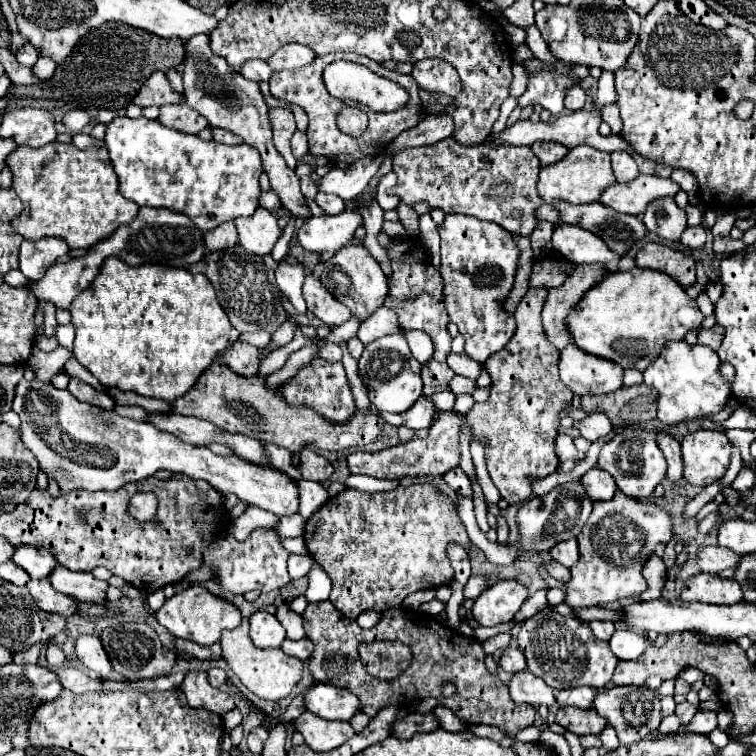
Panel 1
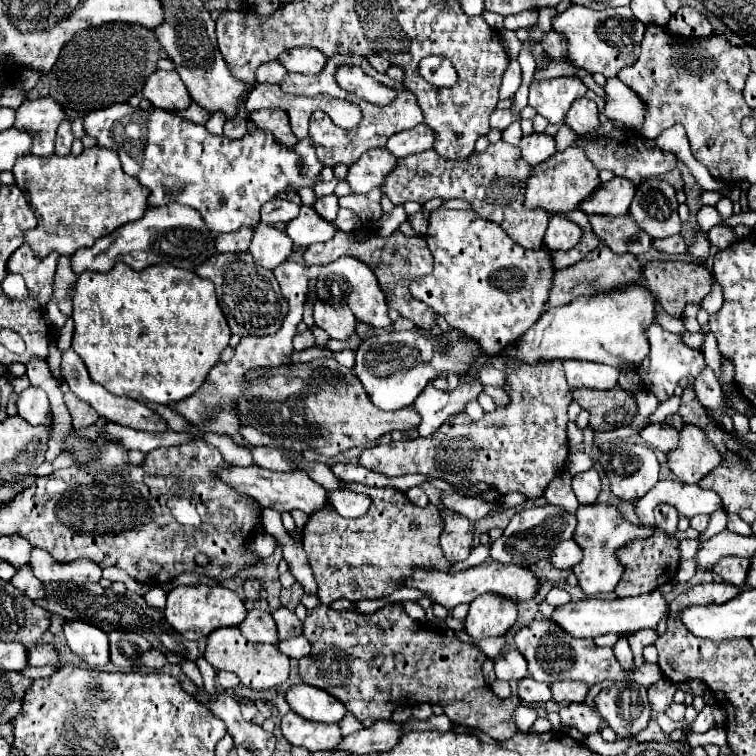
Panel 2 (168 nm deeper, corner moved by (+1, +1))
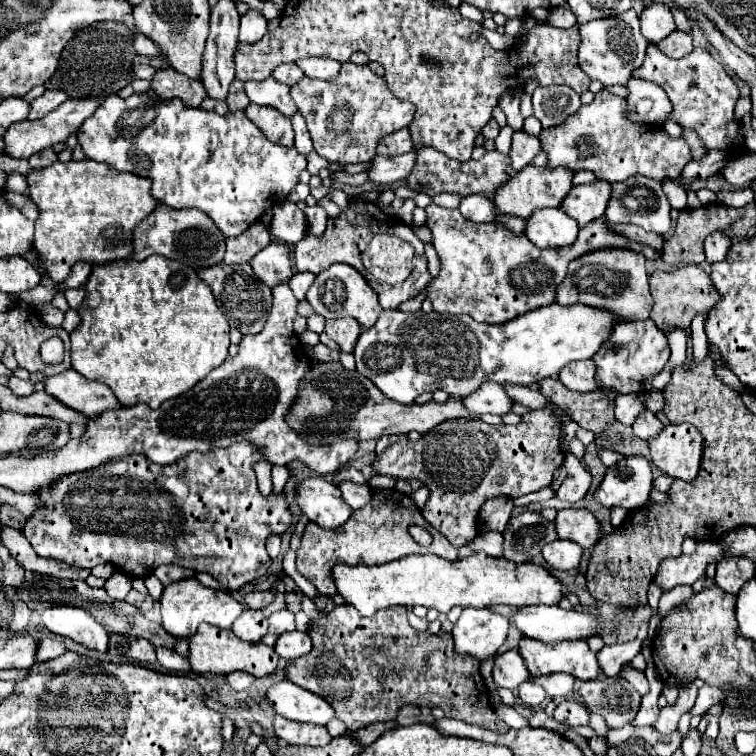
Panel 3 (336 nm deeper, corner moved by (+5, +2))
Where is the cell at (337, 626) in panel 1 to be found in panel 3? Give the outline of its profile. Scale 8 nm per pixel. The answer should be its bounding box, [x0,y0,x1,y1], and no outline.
[285,605,509,733]

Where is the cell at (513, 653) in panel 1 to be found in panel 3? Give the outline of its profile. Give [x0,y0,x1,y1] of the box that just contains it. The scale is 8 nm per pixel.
[493,649,529,691]

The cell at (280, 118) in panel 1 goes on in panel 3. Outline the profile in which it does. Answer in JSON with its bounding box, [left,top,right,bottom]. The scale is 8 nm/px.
[245,105,294,147]

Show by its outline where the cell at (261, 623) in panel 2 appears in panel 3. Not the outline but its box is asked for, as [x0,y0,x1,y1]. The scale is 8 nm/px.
[231,609,267,643]

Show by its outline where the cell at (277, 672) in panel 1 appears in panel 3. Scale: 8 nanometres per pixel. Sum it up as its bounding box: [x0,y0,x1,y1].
[187,623,279,677]

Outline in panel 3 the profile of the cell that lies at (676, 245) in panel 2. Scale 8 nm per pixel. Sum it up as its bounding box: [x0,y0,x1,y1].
[427,213,660,323]

